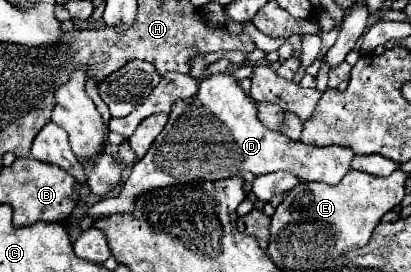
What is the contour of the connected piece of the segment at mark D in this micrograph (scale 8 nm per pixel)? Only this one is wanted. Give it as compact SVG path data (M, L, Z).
M226 72L208 76L200 82L200 90L194 98L180 100L170 112L170 120L150 150L132 168L130 178L124 182L124 190L118 198L104 198L94 204L90 216L108 216L132 212L138 194L148 190L160 190L164 186L176 186L198 180L224 180L238 176L238 172L252 172L254 176L270 174L276 170L288 170L304 182L338 184L350 170L354 152L344 146L308 146L280 132L268 130L256 116L256 104L238 86L238 80Z

